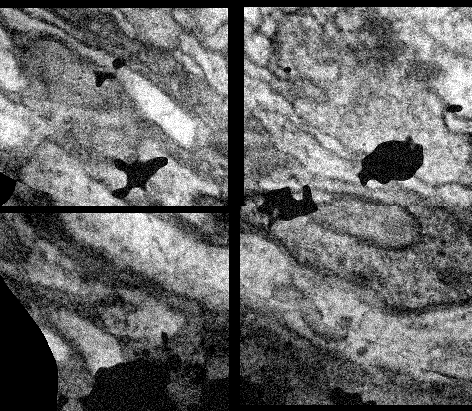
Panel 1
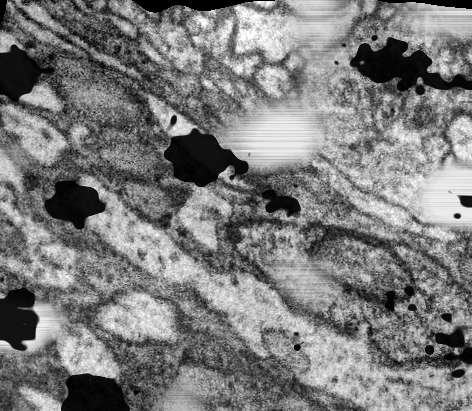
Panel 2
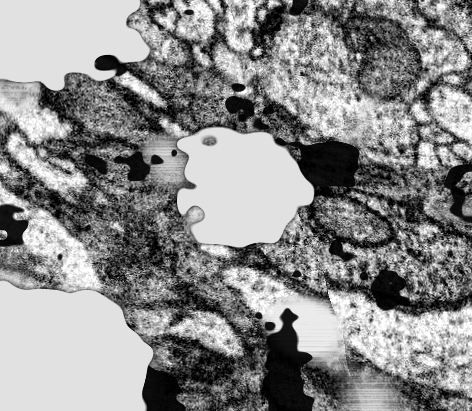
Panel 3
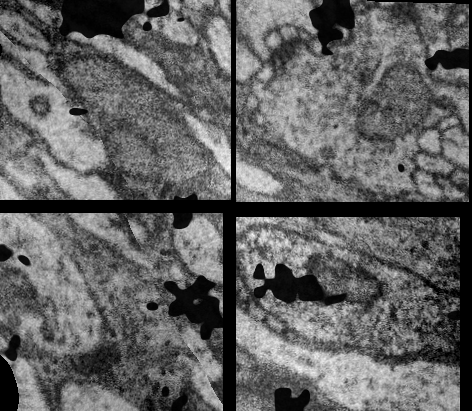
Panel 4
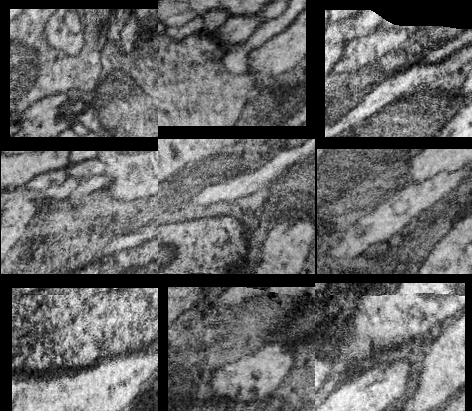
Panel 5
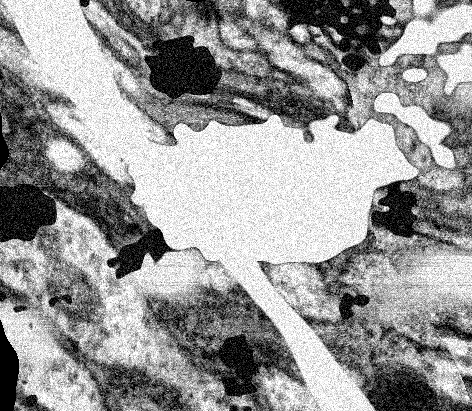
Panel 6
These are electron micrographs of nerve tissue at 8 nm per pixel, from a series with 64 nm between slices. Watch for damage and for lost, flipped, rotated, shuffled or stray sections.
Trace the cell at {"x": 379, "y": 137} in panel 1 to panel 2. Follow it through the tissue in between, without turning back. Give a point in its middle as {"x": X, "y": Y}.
{"x": 358, "y": 101}

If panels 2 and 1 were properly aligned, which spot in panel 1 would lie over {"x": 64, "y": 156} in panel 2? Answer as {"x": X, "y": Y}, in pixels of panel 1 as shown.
{"x": 43, "y": 144}

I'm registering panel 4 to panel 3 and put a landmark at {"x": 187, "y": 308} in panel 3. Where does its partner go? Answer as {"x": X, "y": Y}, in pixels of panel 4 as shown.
{"x": 171, "y": 344}

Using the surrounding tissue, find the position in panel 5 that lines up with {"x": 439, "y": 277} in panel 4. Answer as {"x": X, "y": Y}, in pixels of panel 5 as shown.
{"x": 64, "y": 266}

